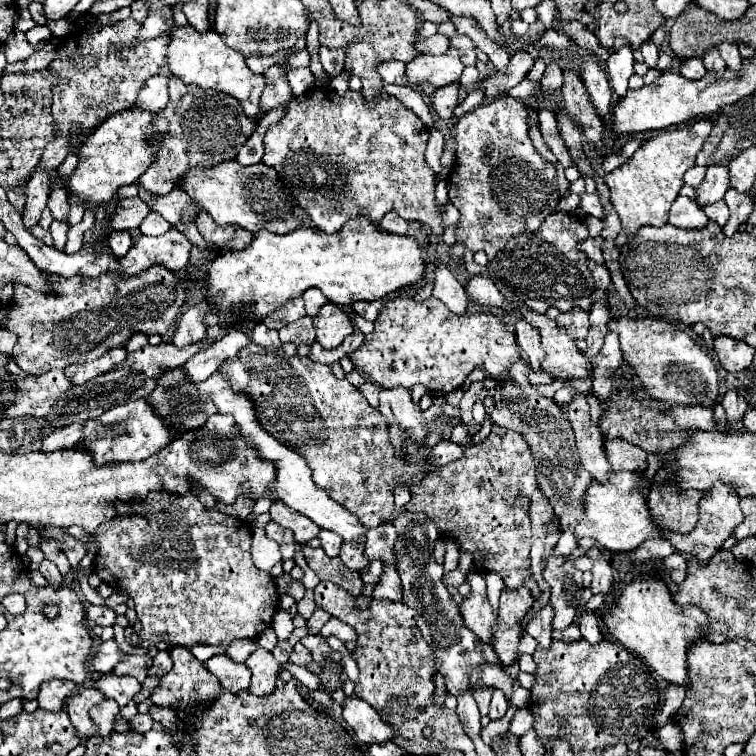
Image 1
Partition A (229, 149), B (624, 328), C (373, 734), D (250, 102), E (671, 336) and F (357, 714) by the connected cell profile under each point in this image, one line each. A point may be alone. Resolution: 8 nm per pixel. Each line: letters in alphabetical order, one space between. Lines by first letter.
A
B E
C F
D

